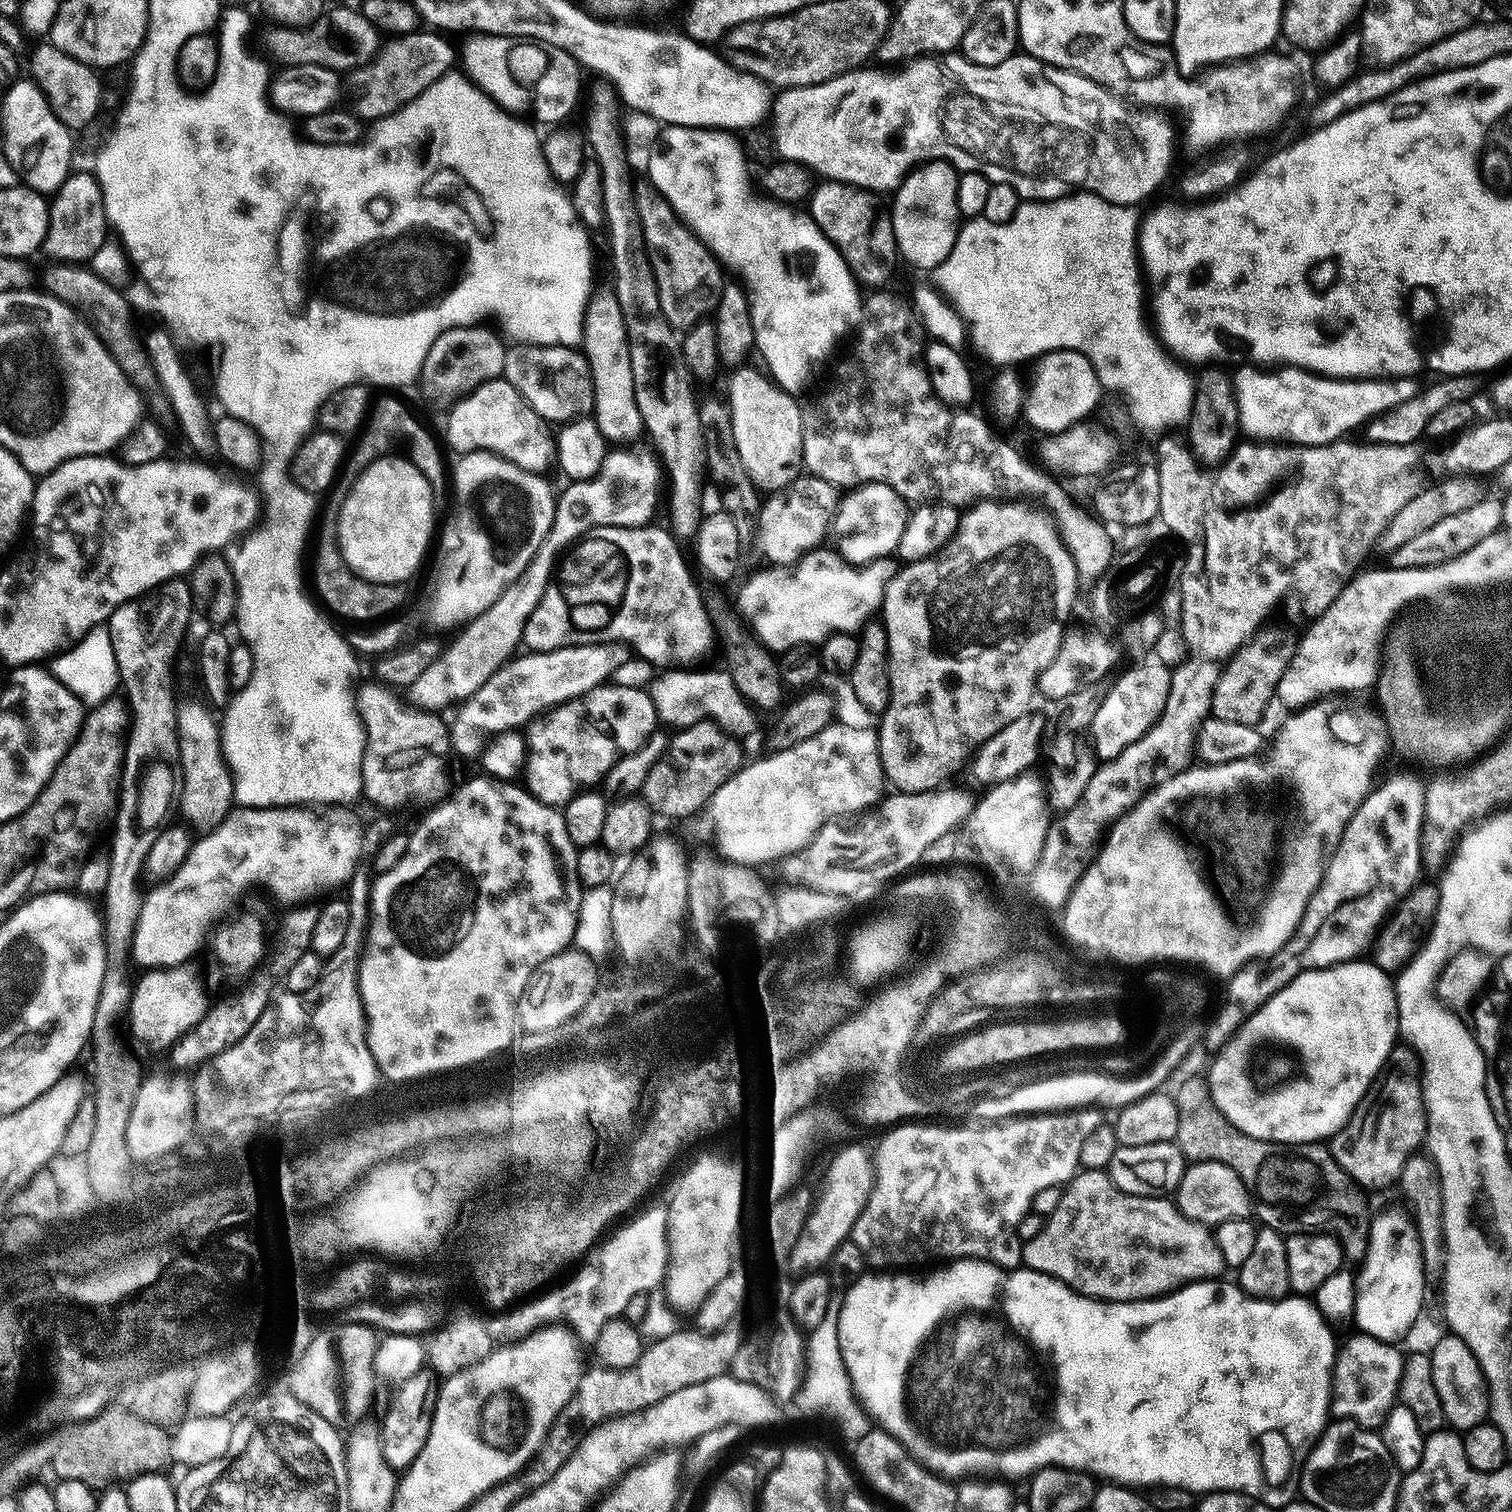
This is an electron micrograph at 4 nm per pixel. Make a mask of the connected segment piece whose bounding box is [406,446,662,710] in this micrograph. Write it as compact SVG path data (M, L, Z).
M628 446L613 447L604 457L600 473L593 480L571 481L567 485L569 488L564 493L559 493L554 522L542 546L534 554L530 566L526 566L524 573L482 615L475 616L465 625L466 632L454 646L445 653L442 652L408 685L406 695L412 699L409 701L415 707L441 710L447 704L459 705L470 699L498 669L517 655L524 639L528 616L534 614L534 606L553 579L554 561L581 536L586 536L591 528L642 528L655 521L652 519L656 516L656 491L660 484L662 488L662 468L651 451L631 452L632 450Z

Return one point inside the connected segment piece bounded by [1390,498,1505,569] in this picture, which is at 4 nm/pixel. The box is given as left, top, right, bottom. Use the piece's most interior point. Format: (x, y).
(1445, 540)

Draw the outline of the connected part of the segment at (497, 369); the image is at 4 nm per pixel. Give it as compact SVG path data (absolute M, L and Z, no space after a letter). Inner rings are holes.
M467 324L467 326L465 326L464 328L451 328L450 330L446 330L434 342L434 346L430 350L430 354L426 354L426 358L424 359L424 364L420 368L418 384L419 387L421 386L424 387L425 394L428 395L429 398L432 399L434 403L444 404L443 406L451 406L455 404L457 400L461 400L463 396L468 395L469 392L474 391L474 389L476 389L478 385L486 383L487 380L495 380L497 379L497 377L501 375L501 373L503 373L504 353L506 351L505 341L502 339L501 333L499 331L493 330L493 332L491 332L490 329L484 327L488 327L488 326L481 326L480 324Z

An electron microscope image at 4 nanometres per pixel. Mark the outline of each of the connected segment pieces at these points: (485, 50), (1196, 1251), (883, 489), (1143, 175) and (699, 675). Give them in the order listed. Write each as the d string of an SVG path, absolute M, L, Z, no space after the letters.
M472 34L469 37L464 48L462 44L462 68L468 79L504 111L517 118L528 118L528 108L518 110L518 72L528 72L522 74L522 80L524 76L528 78L528 100L532 100L538 94L540 68L544 68L544 56L534 50L534 42L513 42L487 34Z
M1081 1170L1060 1193L1058 1206L1047 1217L1044 1228L1022 1248L1023 1267L1060 1280L1068 1288L1091 1300L1128 1304L1131 1300L1155 1300L1185 1284L1223 1277L1226 1265L1218 1250L1213 1229L1186 1218L1171 1199L1164 1196L1127 1196L1104 1170Z
M861 484L841 499L832 519L831 535L836 535L835 551L850 564L857 566L883 560L895 553L900 545L902 530L906 530L909 505L890 486L885 484Z
M963 54L925 56L911 61L900 70L901 72L891 79L880 72L857 70L844 72L841 76L835 76L821 84L811 84L805 88L786 88L779 93L780 96L775 97L770 110L780 110L780 114L784 116L786 128L792 128L796 136L794 146L806 160L806 168L815 173L817 177L828 182L853 184L855 188L867 188L868 191L877 194L888 191L891 193L899 188L904 177L913 168L919 168L921 164L929 160L944 160L960 172L977 172L994 184L1014 186L1014 190L1024 202L1056 200L1060 196L1079 190L1093 192L1095 196L1101 196L1103 200L1111 204L1140 206L1147 196L1152 196L1159 190L1160 183L1167 178L1168 171L1172 168L1172 159L1176 156L1176 144L1178 148L1178 132L1177 129L1176 132L1172 129L1171 122L1163 120L1160 117L1163 115L1152 110L1133 110L1115 92L1109 92L1102 85L1087 80L1079 72L1055 68L1053 64L1044 64L1027 54L1013 54L1010 58L1006 58L1006 62L998 62L998 66L978 66L967 60Z
M686 672L660 676L650 687L652 702L656 707L656 719L672 730L692 728L696 724L711 722L729 736L745 738L752 732L757 713L753 705L736 689L731 675L724 672Z

